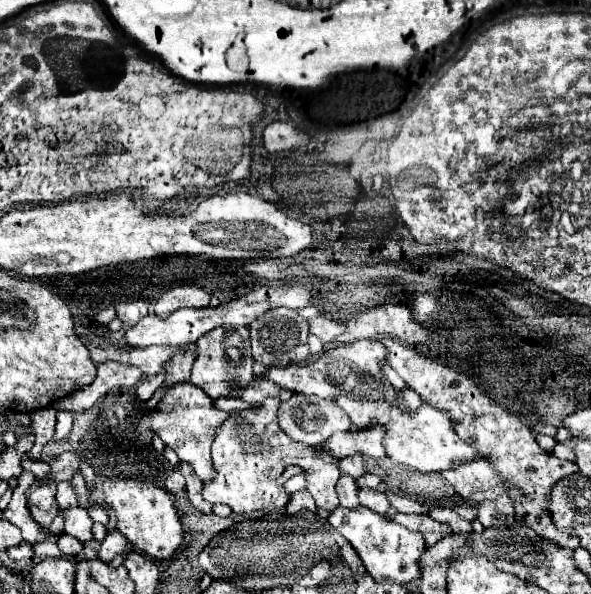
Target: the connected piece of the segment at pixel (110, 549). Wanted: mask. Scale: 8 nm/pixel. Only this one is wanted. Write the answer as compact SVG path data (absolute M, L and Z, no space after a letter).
M110 531L106 533L106 539L102 541L102 549L100 549L100 559L104 563L110 563L116 555L124 555L128 553L132 547L130 547L130 541L126 541L126 537L118 531Z

